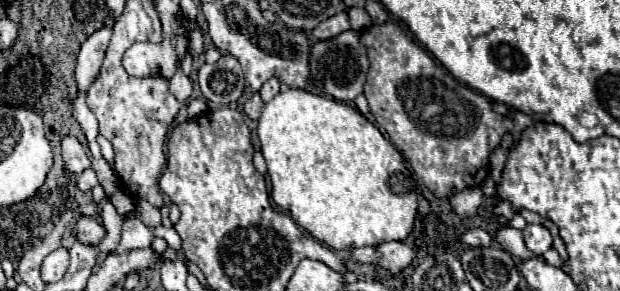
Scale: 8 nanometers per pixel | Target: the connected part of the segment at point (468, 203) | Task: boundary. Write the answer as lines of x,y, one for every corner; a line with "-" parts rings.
466,188
450,198
452,208
460,216
474,216
478,212
478,206
482,204
482,190
480,188

